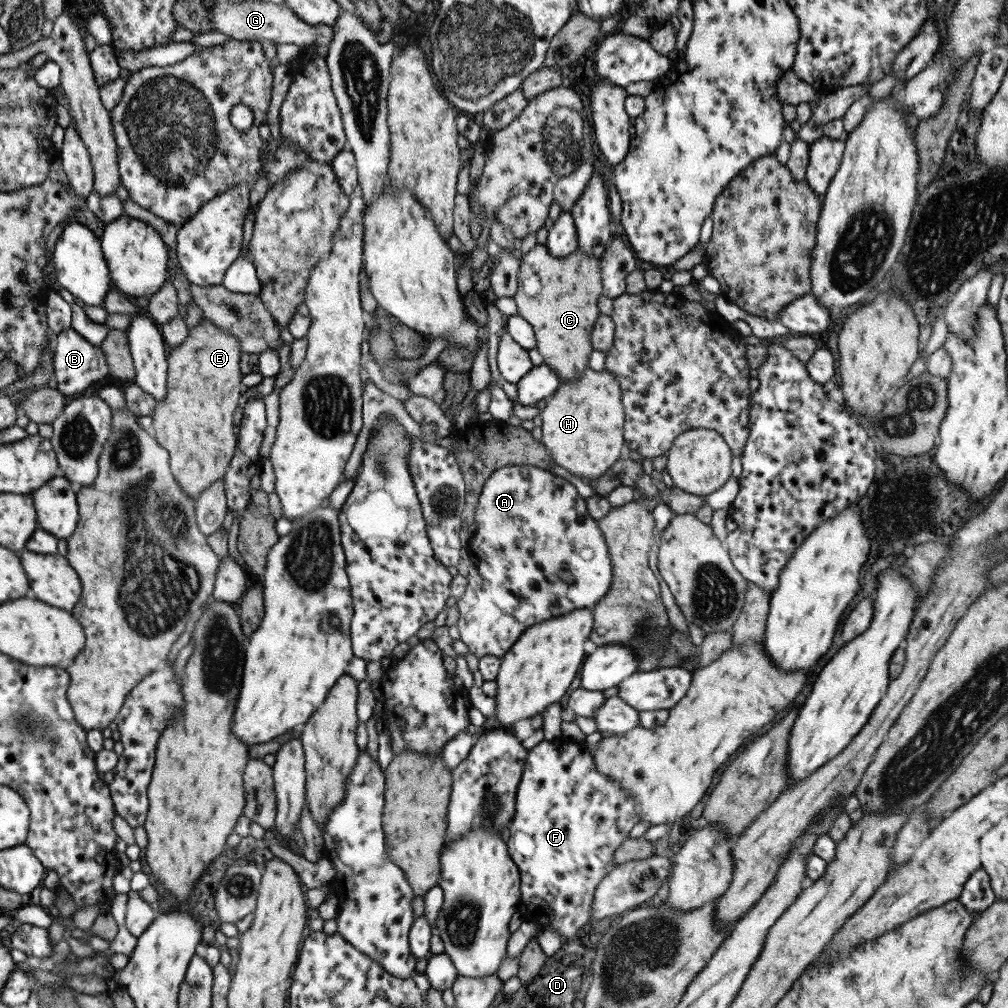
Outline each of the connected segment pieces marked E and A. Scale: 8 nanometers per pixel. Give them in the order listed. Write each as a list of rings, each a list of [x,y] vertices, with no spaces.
[[[207,319],[202,320],[198,326],[194,326],[192,330],[188,331],[187,337],[182,344],[175,346],[167,353],[167,395],[163,402],[158,403],[152,414],[153,428],[152,435],[154,438],[169,452],[169,465],[171,466],[172,474],[174,478],[181,484],[183,491],[192,499],[196,500],[200,493],[208,488],[208,485],[215,483],[217,480],[222,480],[229,467],[230,459],[235,453],[235,446],[237,445],[237,438],[234,435],[234,410],[238,408],[238,405],[244,399],[244,392],[247,390],[247,386],[242,382],[243,374],[240,371],[240,354],[241,348],[239,340],[233,334],[230,334],[227,330],[218,328],[209,322]]]
[[[504,465],[502,468],[496,469],[486,479],[483,489],[479,494],[479,501],[474,508],[475,518],[474,524],[477,529],[475,534],[471,536],[467,550],[464,552],[466,559],[472,562],[469,574],[466,577],[468,585],[464,595],[458,599],[457,609],[460,616],[455,624],[460,633],[460,640],[469,648],[468,652],[475,655],[478,659],[482,656],[496,656],[502,658],[510,647],[519,639],[519,636],[531,627],[533,624],[542,623],[545,620],[567,615],[570,611],[580,610],[581,608],[592,609],[596,603],[607,596],[612,586],[613,571],[604,536],[597,522],[590,516],[585,498],[578,495],[576,487],[568,480],[551,473],[550,470],[544,470],[532,465]]]

